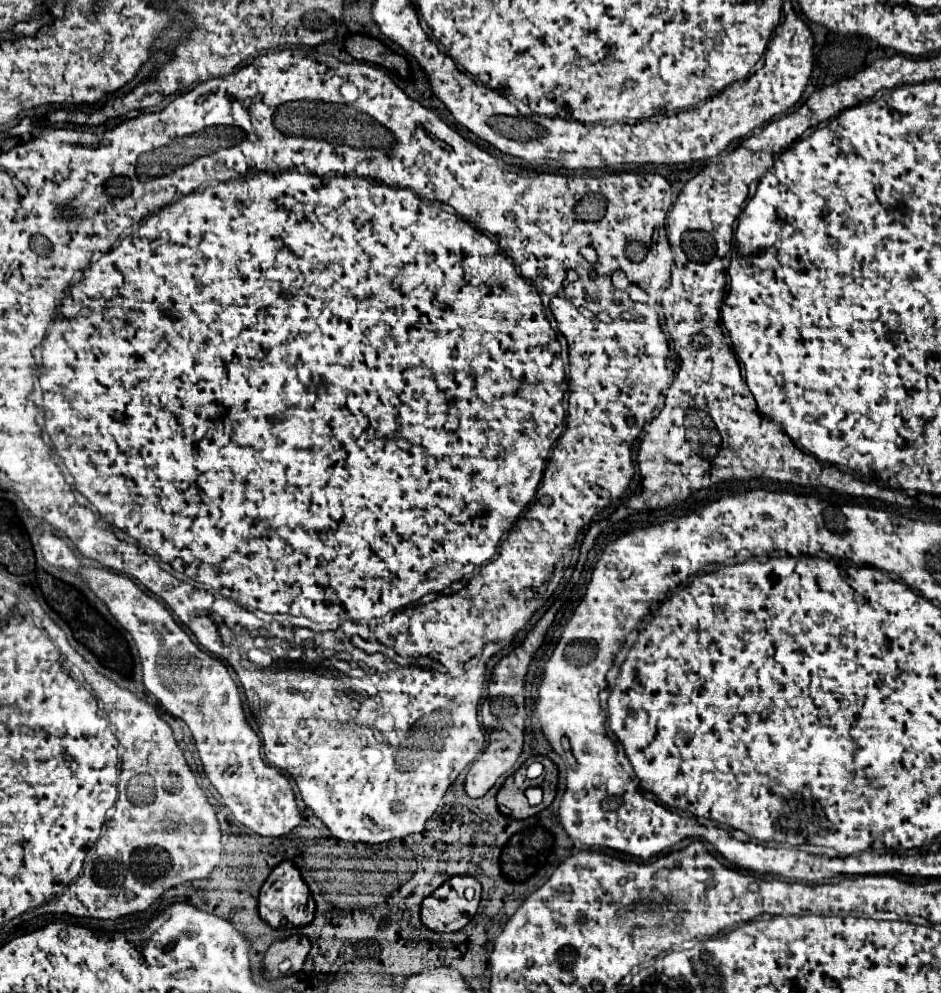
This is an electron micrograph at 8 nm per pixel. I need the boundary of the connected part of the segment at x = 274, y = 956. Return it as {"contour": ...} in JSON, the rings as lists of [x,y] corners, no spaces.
{"contour":[[[290,935],[282,941],[274,941],[270,949],[266,951],[262,967],[268,973],[268,977],[278,977],[284,973],[298,973],[304,965],[304,959],[310,947],[312,947],[310,939],[298,937],[298,935]]]}

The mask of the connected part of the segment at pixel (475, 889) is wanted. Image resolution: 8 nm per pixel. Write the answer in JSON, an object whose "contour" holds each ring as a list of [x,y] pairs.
{"contour":[[[472,875],[446,879],[422,901],[422,923],[438,933],[462,929],[476,913],[482,885]]]}

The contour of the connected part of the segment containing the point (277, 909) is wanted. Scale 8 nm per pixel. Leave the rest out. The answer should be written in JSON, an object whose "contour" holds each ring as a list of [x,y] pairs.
{"contour":[[[284,859],[282,863],[278,863],[270,877],[266,879],[266,883],[260,889],[260,905],[258,905],[260,917],[264,921],[268,921],[268,925],[272,925],[274,929],[278,927],[298,927],[298,925],[308,925],[314,917],[314,899],[312,893],[308,889],[308,885],[304,883],[304,879],[300,877],[300,869],[290,861]]]}

